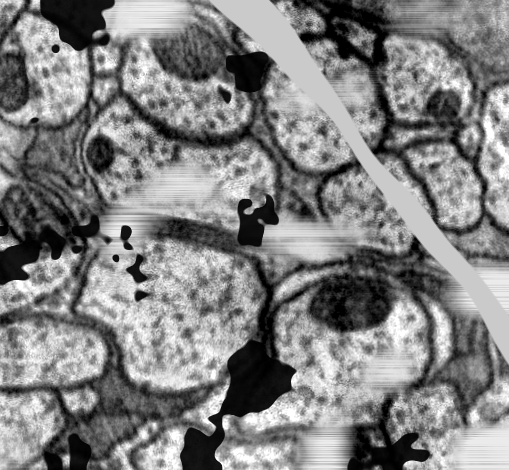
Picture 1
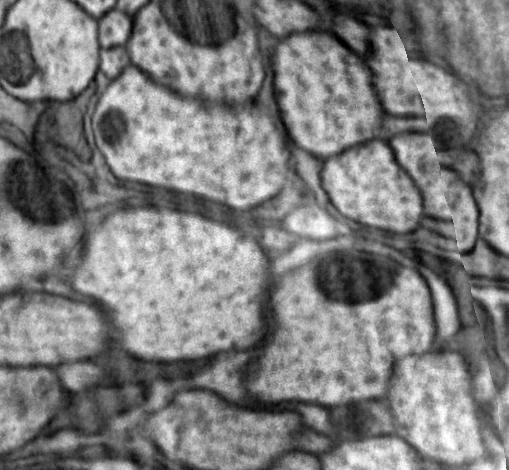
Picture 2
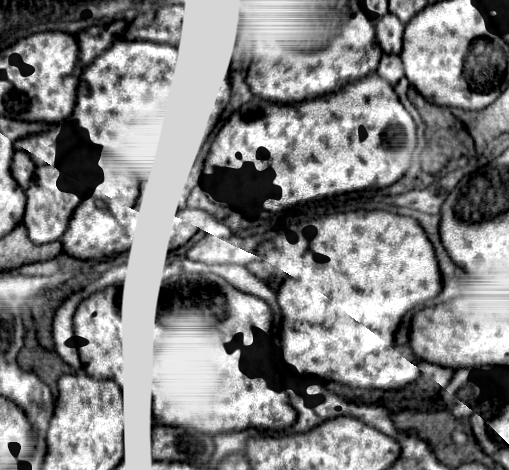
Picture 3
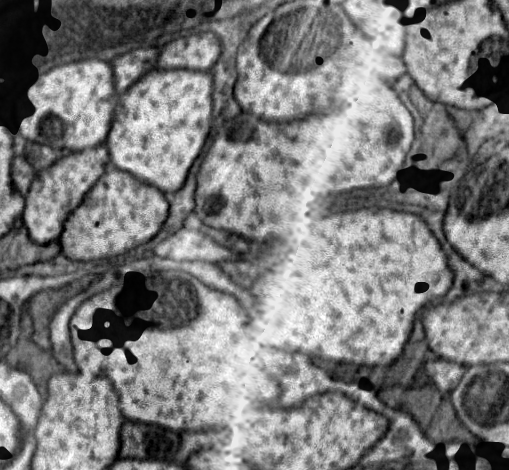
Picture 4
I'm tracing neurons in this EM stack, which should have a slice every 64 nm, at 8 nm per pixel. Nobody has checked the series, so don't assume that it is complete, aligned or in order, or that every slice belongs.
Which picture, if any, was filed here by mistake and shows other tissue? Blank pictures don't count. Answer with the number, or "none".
none

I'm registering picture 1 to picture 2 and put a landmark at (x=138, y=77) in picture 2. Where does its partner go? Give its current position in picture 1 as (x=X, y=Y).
(x=127, y=106)

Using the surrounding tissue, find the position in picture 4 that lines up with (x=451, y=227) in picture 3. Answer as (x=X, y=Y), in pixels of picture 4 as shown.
(x=449, y=225)

